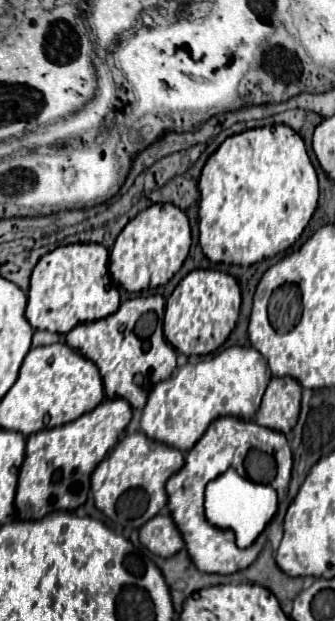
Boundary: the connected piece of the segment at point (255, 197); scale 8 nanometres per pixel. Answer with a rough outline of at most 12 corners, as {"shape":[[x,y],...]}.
{"shape":[[285,126],[233,134],[199,176],[199,244],[251,266],[309,224],[317,174]]}

